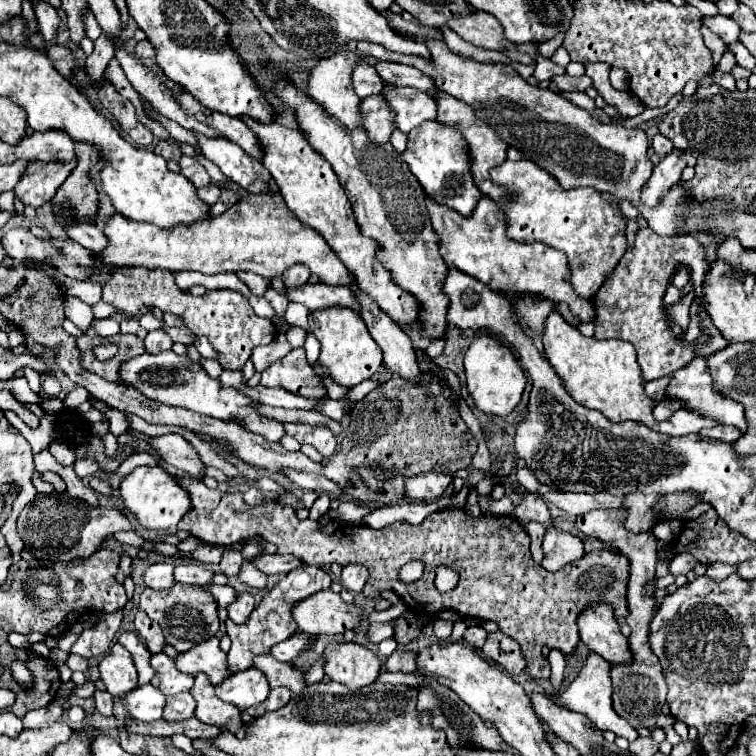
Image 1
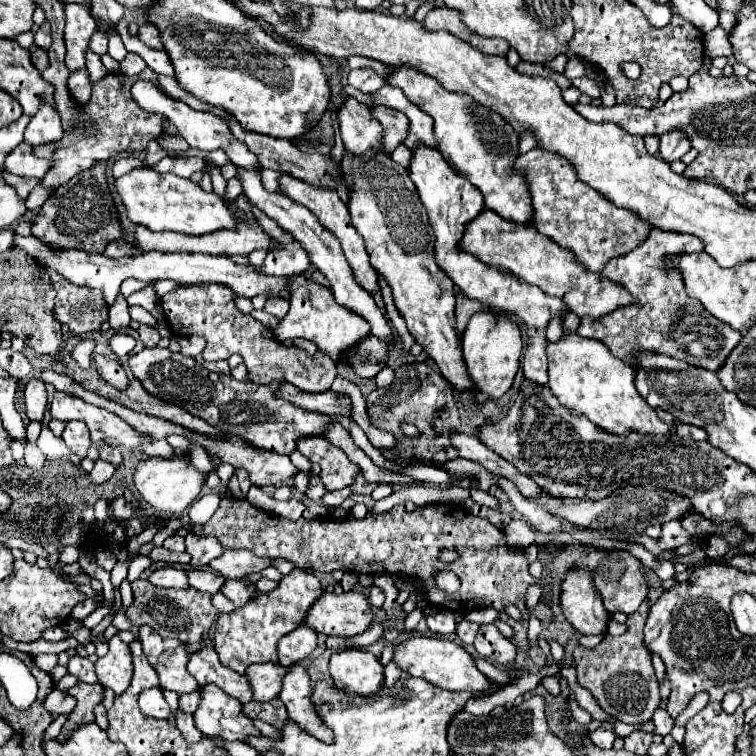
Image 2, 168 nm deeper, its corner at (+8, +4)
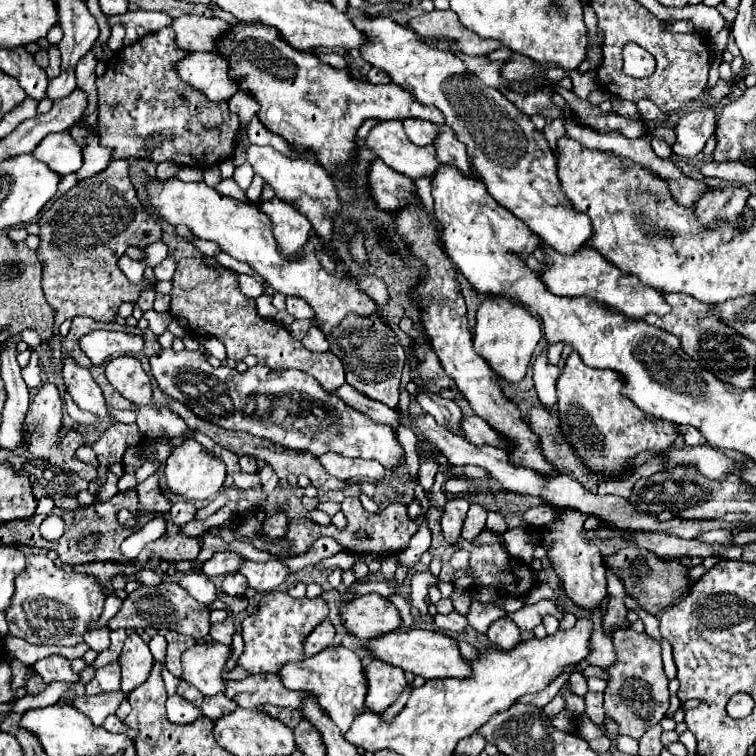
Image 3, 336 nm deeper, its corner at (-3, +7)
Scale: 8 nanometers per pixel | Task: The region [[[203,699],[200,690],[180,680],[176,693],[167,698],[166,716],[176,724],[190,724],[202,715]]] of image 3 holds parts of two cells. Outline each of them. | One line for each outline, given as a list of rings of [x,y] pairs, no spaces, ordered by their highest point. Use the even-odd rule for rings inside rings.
[[[180,680],[176,693],[181,696],[181,698],[187,700],[188,703],[201,709],[204,694],[200,692],[200,690],[197,690],[197,688],[192,687],[188,683],[184,683],[183,680]]]
[[[177,693],[169,696],[166,701],[166,716],[176,724],[190,724],[202,715],[201,709],[196,708]]]

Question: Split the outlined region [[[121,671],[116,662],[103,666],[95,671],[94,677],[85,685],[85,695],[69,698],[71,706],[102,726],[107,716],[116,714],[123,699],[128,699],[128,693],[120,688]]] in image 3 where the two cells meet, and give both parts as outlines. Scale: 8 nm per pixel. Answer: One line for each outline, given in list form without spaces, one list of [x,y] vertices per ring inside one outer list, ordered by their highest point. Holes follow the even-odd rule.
[[[117,661],[112,662],[112,664],[95,671],[94,677],[85,685],[85,695],[119,692],[121,691],[120,681],[120,666]]]
[[[115,691],[99,695],[84,695],[69,698],[71,706],[93,721],[93,724],[102,726],[107,716],[116,714],[119,704],[128,699],[128,693]]]

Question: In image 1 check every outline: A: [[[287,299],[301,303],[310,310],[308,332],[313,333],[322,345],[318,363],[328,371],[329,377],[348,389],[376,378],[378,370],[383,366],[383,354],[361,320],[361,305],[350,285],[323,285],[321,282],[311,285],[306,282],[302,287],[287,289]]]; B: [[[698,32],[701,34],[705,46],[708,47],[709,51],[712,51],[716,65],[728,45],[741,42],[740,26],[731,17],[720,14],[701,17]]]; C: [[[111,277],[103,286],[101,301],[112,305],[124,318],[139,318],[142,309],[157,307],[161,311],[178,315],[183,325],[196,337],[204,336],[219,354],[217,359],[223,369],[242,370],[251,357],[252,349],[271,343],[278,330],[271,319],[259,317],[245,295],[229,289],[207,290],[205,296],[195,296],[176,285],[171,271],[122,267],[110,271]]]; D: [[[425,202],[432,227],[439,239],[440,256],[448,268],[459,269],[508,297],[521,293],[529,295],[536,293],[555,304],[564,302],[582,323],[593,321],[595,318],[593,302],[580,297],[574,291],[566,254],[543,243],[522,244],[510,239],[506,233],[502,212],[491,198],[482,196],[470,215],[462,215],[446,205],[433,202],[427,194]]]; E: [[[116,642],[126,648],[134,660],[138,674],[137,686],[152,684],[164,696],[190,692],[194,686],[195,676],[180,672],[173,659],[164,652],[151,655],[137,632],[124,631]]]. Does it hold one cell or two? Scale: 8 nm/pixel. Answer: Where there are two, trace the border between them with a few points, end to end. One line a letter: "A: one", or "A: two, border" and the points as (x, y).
A: two, border (311, 312), (327, 306), (347, 306), (360, 317)
B: two, border (701, 23), (707, 26), (726, 46)
C: one
D: one
E: two, border (151, 655), (149, 663), (154, 674), (149, 681), (150, 683)

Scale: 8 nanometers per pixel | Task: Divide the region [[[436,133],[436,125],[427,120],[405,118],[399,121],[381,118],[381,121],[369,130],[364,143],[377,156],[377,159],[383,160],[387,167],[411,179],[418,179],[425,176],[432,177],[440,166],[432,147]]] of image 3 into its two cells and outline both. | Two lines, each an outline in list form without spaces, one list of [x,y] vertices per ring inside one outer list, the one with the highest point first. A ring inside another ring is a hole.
[[[381,118],[381,121],[369,130],[364,143],[387,167],[411,179],[432,177],[440,166],[434,147],[415,146],[407,138],[399,120]]]
[[[405,118],[400,120],[403,128],[415,146],[423,147],[432,145],[432,141],[436,138],[436,125],[427,120],[420,120],[417,118]]]

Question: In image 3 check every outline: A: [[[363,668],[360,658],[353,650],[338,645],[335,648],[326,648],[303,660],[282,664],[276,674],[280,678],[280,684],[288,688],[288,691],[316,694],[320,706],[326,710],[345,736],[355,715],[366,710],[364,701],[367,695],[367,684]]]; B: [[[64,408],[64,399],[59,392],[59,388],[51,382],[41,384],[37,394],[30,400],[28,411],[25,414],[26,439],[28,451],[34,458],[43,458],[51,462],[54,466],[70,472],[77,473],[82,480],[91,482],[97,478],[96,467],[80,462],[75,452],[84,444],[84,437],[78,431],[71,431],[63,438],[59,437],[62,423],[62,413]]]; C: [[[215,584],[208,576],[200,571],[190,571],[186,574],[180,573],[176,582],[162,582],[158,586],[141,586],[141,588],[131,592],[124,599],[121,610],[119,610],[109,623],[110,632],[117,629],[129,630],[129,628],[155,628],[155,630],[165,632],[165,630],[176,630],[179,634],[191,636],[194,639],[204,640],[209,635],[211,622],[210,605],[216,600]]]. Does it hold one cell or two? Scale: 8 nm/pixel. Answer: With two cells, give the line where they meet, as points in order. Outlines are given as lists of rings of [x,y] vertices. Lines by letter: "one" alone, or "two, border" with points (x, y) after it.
A: one
B: one
C: two, border (174, 582), (201, 603), (207, 605)

